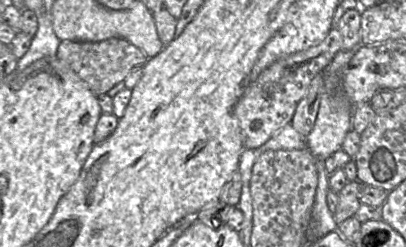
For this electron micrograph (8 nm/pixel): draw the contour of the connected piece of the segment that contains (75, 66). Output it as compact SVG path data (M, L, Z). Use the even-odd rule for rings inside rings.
M121 38L101 42L61 41L57 57L74 71L97 97L107 94L114 86L124 82L134 67L143 67L148 60L142 50Z

